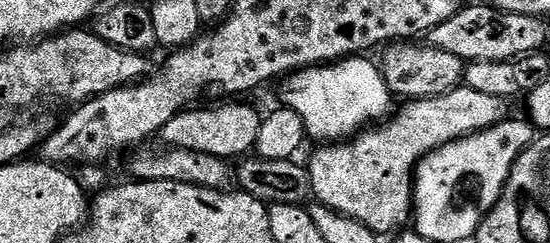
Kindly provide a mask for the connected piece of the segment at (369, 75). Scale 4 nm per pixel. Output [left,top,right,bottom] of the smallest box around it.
[279,55,393,143]

